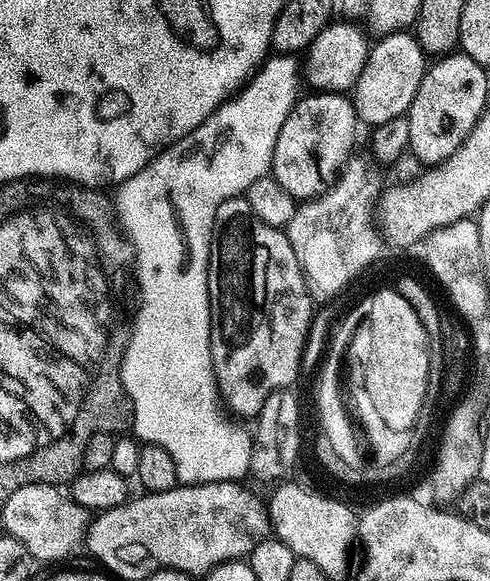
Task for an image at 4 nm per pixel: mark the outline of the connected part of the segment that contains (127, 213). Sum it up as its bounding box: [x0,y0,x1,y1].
[113,55,301,485]

